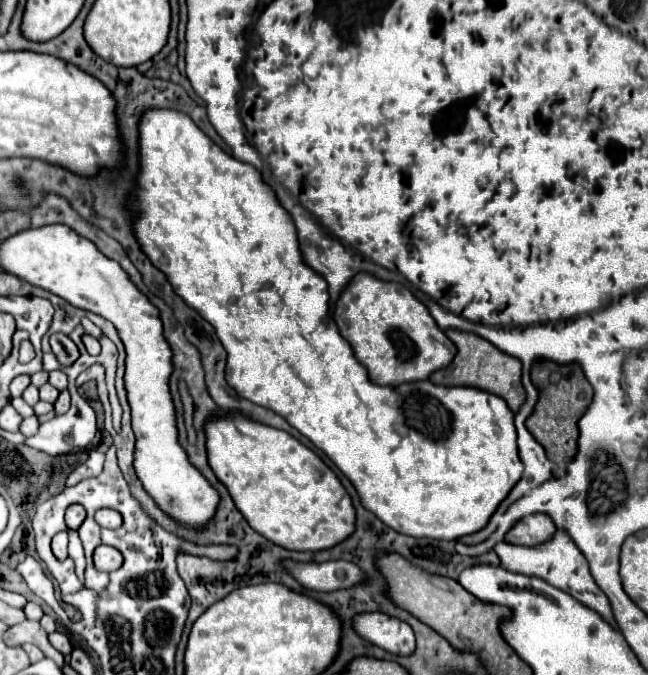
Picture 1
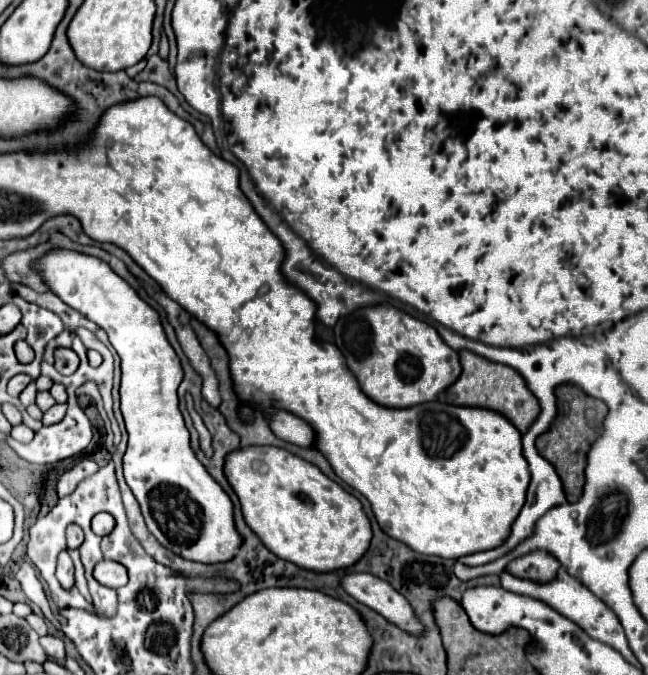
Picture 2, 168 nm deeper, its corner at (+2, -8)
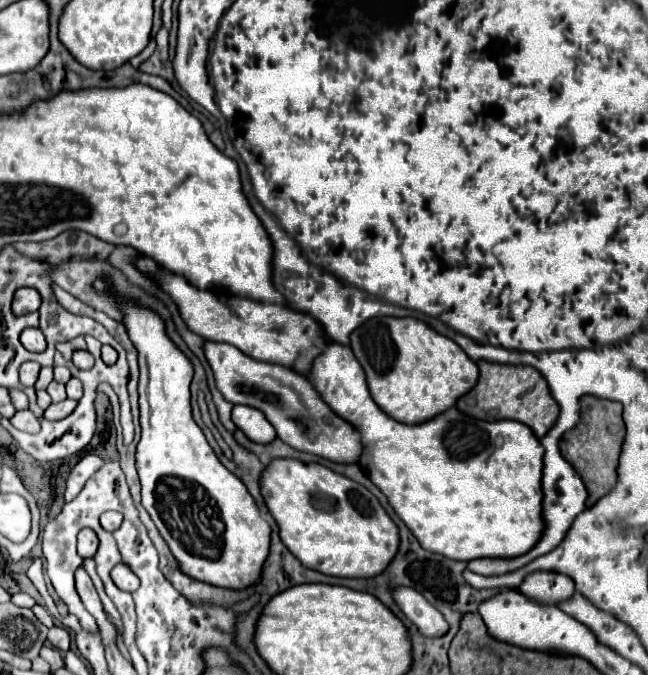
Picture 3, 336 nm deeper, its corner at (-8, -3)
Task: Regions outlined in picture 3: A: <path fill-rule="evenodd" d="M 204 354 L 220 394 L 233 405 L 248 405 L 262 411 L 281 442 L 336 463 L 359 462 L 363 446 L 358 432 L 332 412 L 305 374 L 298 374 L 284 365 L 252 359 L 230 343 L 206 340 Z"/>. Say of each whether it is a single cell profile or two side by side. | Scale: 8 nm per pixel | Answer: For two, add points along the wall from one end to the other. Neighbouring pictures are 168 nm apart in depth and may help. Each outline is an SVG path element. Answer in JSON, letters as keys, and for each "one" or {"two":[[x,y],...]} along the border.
{"A":"one"}

